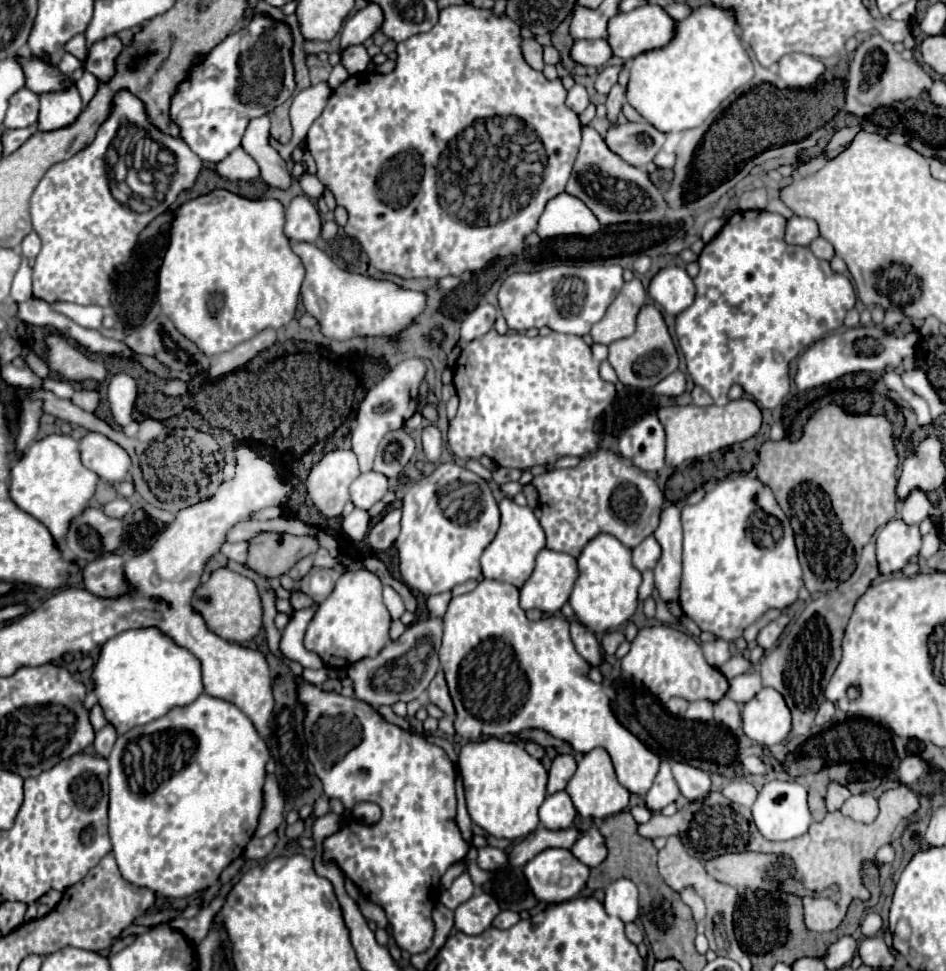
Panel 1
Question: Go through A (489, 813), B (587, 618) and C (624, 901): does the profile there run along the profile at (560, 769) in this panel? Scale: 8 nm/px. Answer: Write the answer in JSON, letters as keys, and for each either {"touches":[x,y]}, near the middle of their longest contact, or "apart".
{"A":{"touches":[546,783]},"B":"apart","C":"apart"}

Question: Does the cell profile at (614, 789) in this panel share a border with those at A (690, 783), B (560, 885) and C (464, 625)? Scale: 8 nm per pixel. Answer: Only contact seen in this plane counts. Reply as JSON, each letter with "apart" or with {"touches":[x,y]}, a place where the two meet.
{"A":"apart","B":"apart","C":{"touches":[613,767]}}

